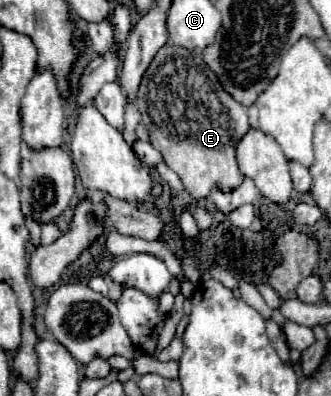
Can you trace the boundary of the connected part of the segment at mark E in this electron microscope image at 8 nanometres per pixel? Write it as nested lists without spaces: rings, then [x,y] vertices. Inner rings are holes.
[[[165,44],[143,74],[137,108],[149,130],[151,144],[163,154],[165,164],[179,174],[185,190],[195,200],[209,196],[215,184],[229,192],[243,182],[235,162],[235,144],[249,130],[247,108],[239,106],[221,88],[215,72],[203,62],[201,52]]]

